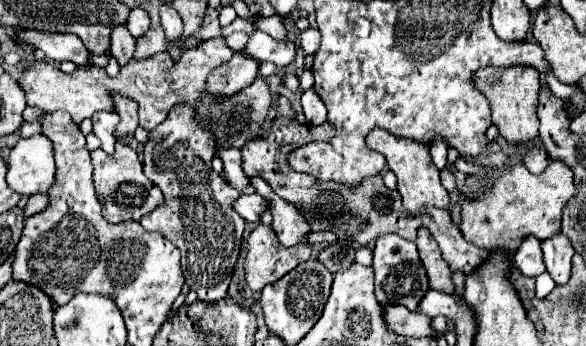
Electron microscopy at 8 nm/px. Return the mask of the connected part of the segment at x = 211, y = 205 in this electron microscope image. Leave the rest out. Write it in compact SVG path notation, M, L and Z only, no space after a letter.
M177 104L171 108L163 124L149 130L149 138L143 150L143 172L155 186L159 186L165 196L165 202L163 206L155 208L151 214L141 218L141 222L143 228L147 228L149 232L163 232L163 236L167 236L181 250L181 270L189 288L197 292L199 300L215 302L227 296L227 286L231 282L233 266L241 248L245 220L233 210L233 200L239 196L239 192L227 186L225 180L211 168L211 158L215 156L215 142L211 140L211 134L201 130L195 122L195 110L197 108L193 108L193 104Z

